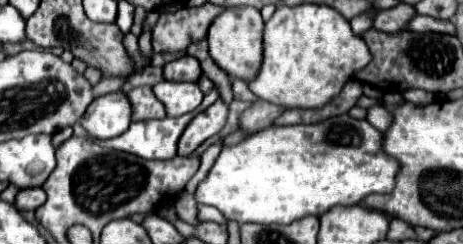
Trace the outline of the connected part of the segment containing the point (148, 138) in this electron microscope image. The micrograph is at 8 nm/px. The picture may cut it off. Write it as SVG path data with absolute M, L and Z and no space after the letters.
M194 114L180 118L162 118L148 122L132 122L130 128L112 140L112 150L122 150L146 160L170 160L176 156L178 138Z

